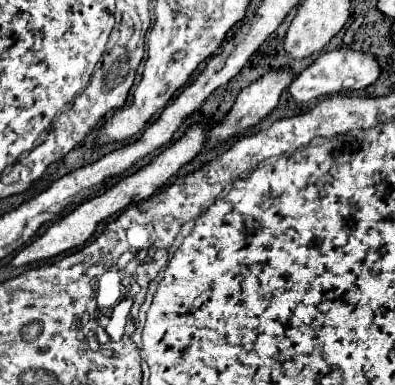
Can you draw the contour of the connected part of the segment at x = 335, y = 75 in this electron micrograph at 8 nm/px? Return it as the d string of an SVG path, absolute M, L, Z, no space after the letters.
M329 51L317 57L317 61L313 65L309 65L305 71L301 71L301 75L291 83L289 93L295 101L313 101L317 97L329 97L333 93L341 93L341 91L357 91L357 89L365 89L371 83L377 81L379 77L379 63L377 59L373 59L373 55L369 53L361 53L361 51Z

